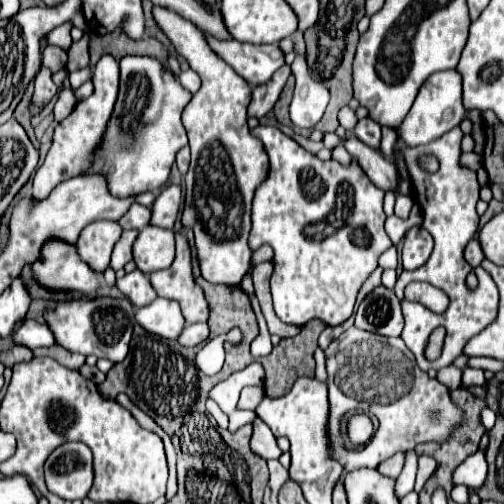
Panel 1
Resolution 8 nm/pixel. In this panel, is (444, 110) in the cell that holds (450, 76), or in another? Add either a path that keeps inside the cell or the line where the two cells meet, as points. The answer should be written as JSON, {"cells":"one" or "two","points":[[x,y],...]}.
{"cells":"one","points":[[447,93]]}

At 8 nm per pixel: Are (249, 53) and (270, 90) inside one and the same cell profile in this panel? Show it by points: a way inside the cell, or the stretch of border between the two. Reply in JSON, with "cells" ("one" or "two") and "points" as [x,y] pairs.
{"cells":"two","points":[[252,87],[257,87],[258,85],[268,82],[274,76],[274,73],[278,71],[279,68],[282,68],[285,65]]}

